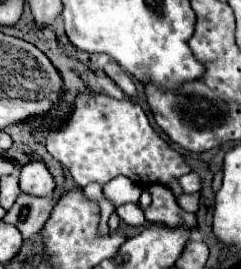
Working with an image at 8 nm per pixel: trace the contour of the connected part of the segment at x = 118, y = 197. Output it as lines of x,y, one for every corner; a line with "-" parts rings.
117,176
115,180
111,180
103,186
103,194
117,208
119,204
137,202
141,196
141,188
137,184
133,184
133,180
127,180
127,176

